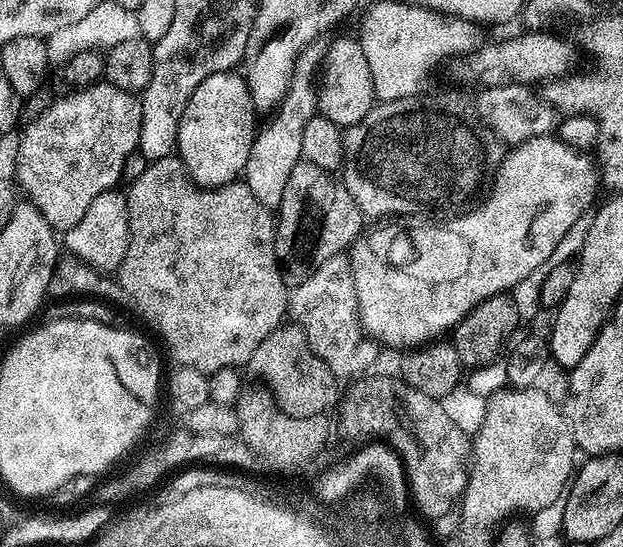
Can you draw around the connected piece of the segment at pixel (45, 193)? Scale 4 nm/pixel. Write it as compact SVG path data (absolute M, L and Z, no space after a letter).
M104 79L74 89L77 90L66 97L58 96L51 107L39 115L39 119L26 124L20 130L21 142L17 145L16 184L27 201L42 213L43 219L55 231L75 227L75 223L83 219L87 207L91 207L91 202L121 181L127 155L138 152L141 130L141 102L134 94L119 91L119 87Z

